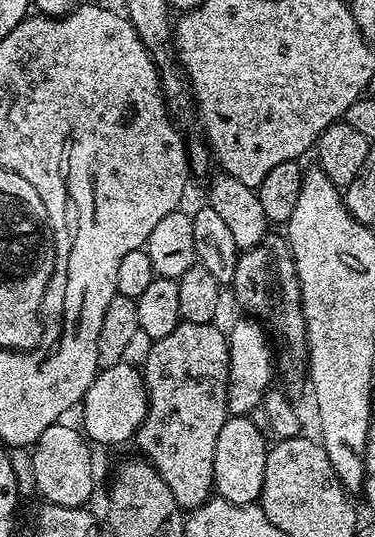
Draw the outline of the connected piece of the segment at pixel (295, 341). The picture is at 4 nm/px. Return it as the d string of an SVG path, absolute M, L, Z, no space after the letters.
M268 233L257 246L246 248L239 256L230 286L235 290L240 305L247 310L244 312L254 313L269 328L270 338L277 348L278 374L287 379L299 379L302 375L304 378L309 367L307 322L303 316L303 294L297 269L286 238L282 234Z

